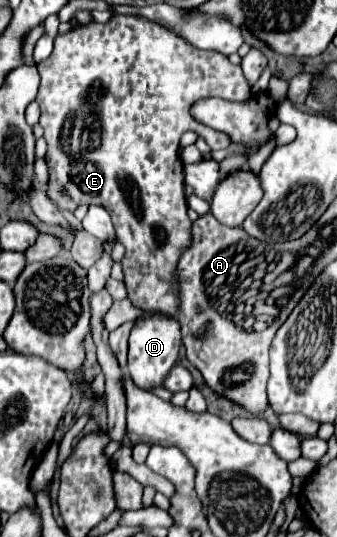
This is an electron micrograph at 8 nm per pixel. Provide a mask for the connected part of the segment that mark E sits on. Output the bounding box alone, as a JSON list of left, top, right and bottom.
[22,16,250,318]

